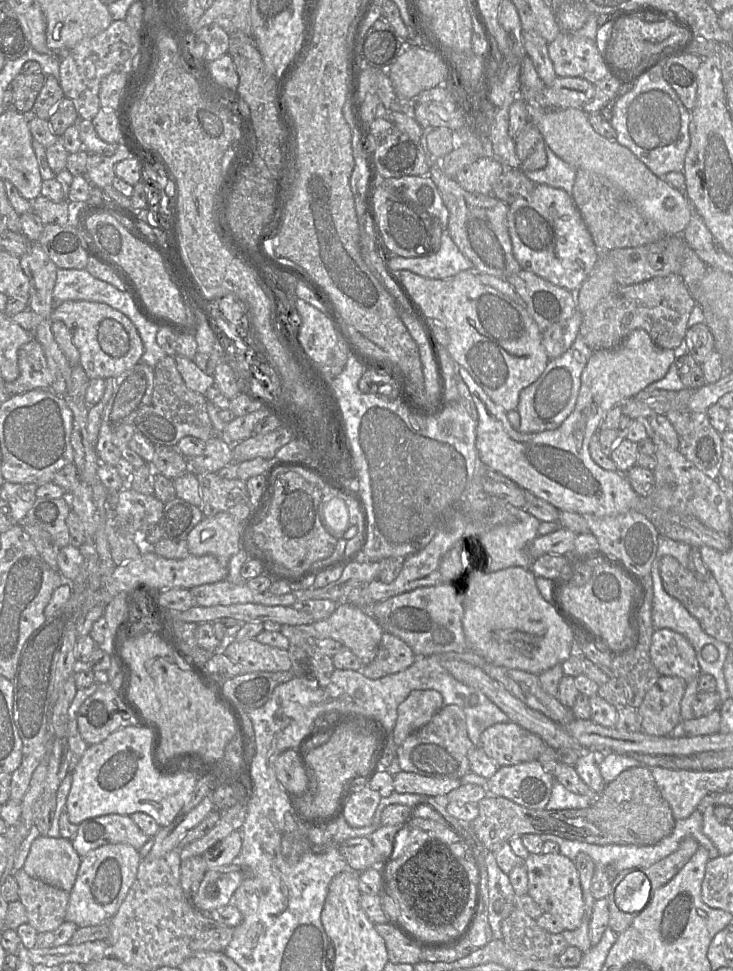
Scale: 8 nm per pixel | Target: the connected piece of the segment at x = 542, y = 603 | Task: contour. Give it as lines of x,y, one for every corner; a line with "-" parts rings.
475,566
473,568
473,571
469,571
468,580
466,581
467,589
463,598
464,614
462,618
463,631
469,650
476,652
487,660
487,662
491,662
492,664
512,669
519,669
536,675
540,675
542,672
550,669
556,664
562,664
572,654
572,643
574,641
572,629
560,614
553,601
550,600
549,602
542,597
536,583
536,576
530,569
513,566
496,572
486,572
486,570
477,570

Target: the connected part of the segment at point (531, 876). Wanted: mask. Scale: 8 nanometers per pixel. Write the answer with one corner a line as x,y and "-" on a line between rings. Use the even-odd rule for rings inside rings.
560,852
556,854
529,854
524,860
528,876
528,895
542,908
558,919
564,930
580,927
584,916
584,900
580,878
575,864

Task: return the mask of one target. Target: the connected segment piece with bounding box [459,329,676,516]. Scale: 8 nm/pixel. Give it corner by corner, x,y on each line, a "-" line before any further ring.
638,329
631,332
619,346
593,352
581,375
581,387
575,408
564,422
554,430
530,434
515,430
507,420
506,411
489,398
466,369
460,367
459,374
468,387
478,412
476,449
480,463
485,468
509,478
521,489
549,502
559,511
570,511
580,515
611,516
634,509
638,494
633,490
624,473
605,470
593,461
589,452
590,440
599,432
611,408
622,405
652,383
663,379
675,361
674,350
658,347
646,331

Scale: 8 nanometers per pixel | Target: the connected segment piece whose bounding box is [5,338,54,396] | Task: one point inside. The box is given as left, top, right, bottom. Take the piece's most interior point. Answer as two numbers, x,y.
34,374

